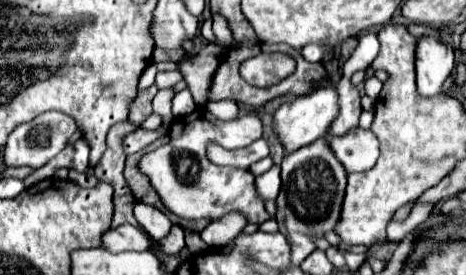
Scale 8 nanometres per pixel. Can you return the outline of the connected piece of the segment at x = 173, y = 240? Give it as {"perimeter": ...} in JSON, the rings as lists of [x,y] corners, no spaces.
{"perimeter":[[[172,225],[170,233],[158,241],[158,249],[164,255],[178,255],[184,249],[184,231],[178,225]]]}

